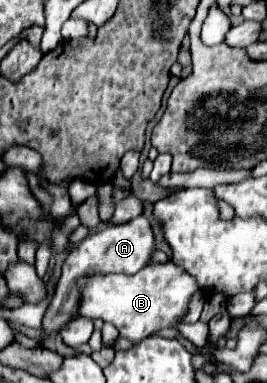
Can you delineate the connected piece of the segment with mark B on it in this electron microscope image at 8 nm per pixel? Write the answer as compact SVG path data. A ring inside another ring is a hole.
M150 263L148 267L140 269L134 275L96 275L96 277L84 279L84 281L80 281L80 289L82 289L80 315L114 323L120 331L120 337L126 337L128 341L138 345L142 339L150 337L152 333L182 323L184 315L188 313L190 299L200 287L198 287L196 279L176 263Z

